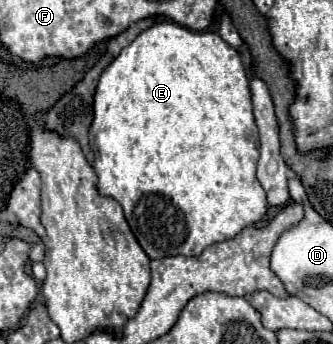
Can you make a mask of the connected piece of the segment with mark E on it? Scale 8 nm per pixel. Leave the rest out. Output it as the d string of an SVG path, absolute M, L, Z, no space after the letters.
M162 21L142 31L128 47L120 51L120 55L104 69L96 95L94 95L94 119L90 127L90 147L96 155L94 171L98 175L98 191L102 195L114 197L122 209L124 217L146 251L150 259L164 259L170 255L200 255L208 245L232 239L248 225L254 225L266 215L268 203L262 185L256 179L256 163L258 163L258 129L252 113L252 99L248 89L248 77L242 65L242 59L234 47L230 47L218 33L210 31L190 31L178 23Z

